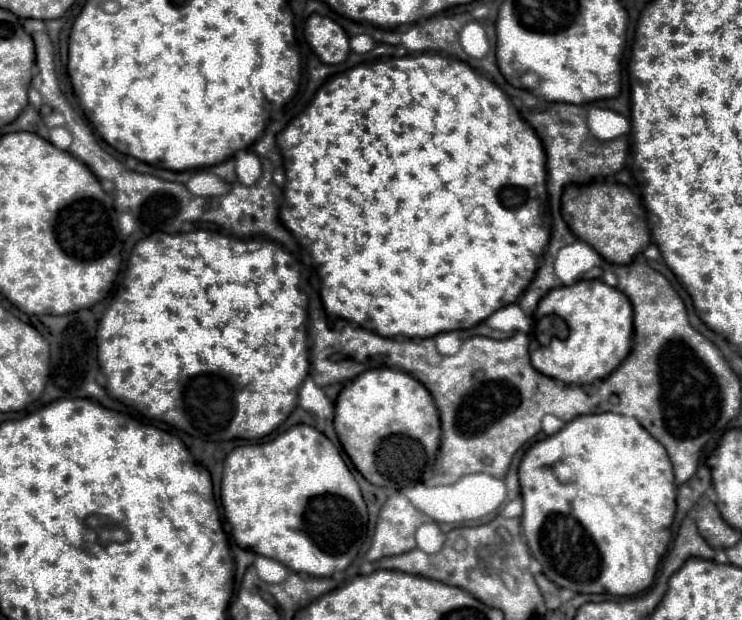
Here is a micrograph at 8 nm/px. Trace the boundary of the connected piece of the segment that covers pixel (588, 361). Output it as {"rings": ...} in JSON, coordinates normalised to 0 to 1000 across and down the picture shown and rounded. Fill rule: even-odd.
{"rings":[[[807,450],[780,453],[770,463],[740,469],[726,485],[721,515],[729,515],[735,508],[751,508],[767,527],[767,540],[761,547],[748,544],[735,560],[721,547],[716,550],[718,592],[737,608],[775,621],[799,618],[818,608],[848,573],[853,544],[853,495],[834,466],[821,463]]]}

